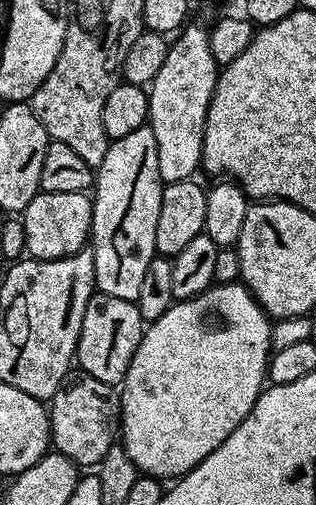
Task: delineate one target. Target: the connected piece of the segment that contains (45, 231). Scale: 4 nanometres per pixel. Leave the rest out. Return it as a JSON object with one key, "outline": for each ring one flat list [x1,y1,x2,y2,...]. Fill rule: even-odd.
{"outline":[[39,192,23,211,26,251,34,258,55,260,86,249,93,229,93,200,85,192]]}

